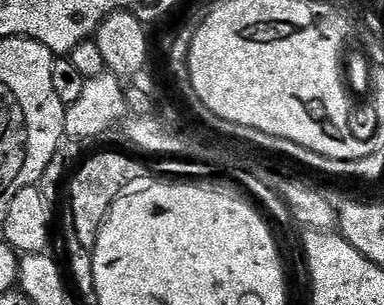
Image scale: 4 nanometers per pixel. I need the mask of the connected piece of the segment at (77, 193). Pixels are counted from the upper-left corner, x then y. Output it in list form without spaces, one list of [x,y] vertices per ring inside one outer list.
[[[124,152],[96,153],[100,154],[92,155],[75,172],[74,179],[70,182],[70,218],[68,218],[68,222],[69,225],[76,228],[76,237],[88,251],[93,251],[98,239],[98,229],[101,228],[102,221],[106,219],[106,214],[112,208],[112,204],[135,184],[141,183],[143,181],[141,178],[146,174],[145,164],[129,158],[126,154],[120,154]]]

